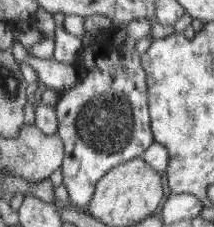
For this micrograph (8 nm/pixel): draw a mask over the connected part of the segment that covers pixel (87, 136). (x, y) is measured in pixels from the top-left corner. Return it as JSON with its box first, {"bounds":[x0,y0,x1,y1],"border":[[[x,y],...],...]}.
{"bounds":[53,18,154,209],"border":[[[149,18],[131,20],[125,23],[125,39],[115,45],[109,36],[101,34],[95,42],[81,48],[82,56],[72,64],[77,72],[77,81],[72,88],[60,93],[59,100],[53,106],[57,120],[56,135],[63,142],[63,162],[60,165],[62,181],[71,205],[84,209],[91,200],[96,181],[109,168],[142,156],[154,141],[149,127],[147,86],[144,69],[140,64],[140,55],[134,50],[134,44],[140,38],[150,39]]]}

